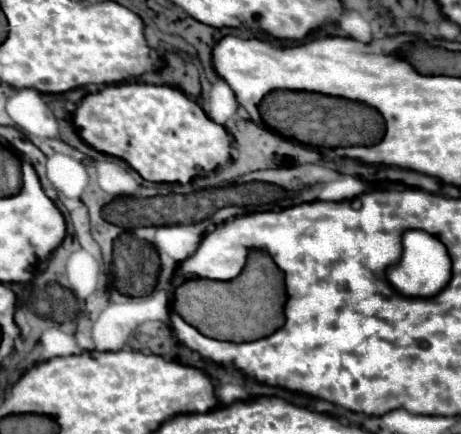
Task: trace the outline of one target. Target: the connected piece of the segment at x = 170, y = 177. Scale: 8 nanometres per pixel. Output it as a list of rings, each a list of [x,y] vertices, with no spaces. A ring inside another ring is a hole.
[[[148,83],[108,85],[100,93],[90,93],[82,99],[78,109],[74,111],[74,125],[88,145],[102,153],[124,159],[146,181],[188,183],[196,175],[212,173],[214,169],[224,167],[232,159],[230,155],[232,141],[226,127],[206,117],[204,109],[186,93],[168,85],[148,85]]]

